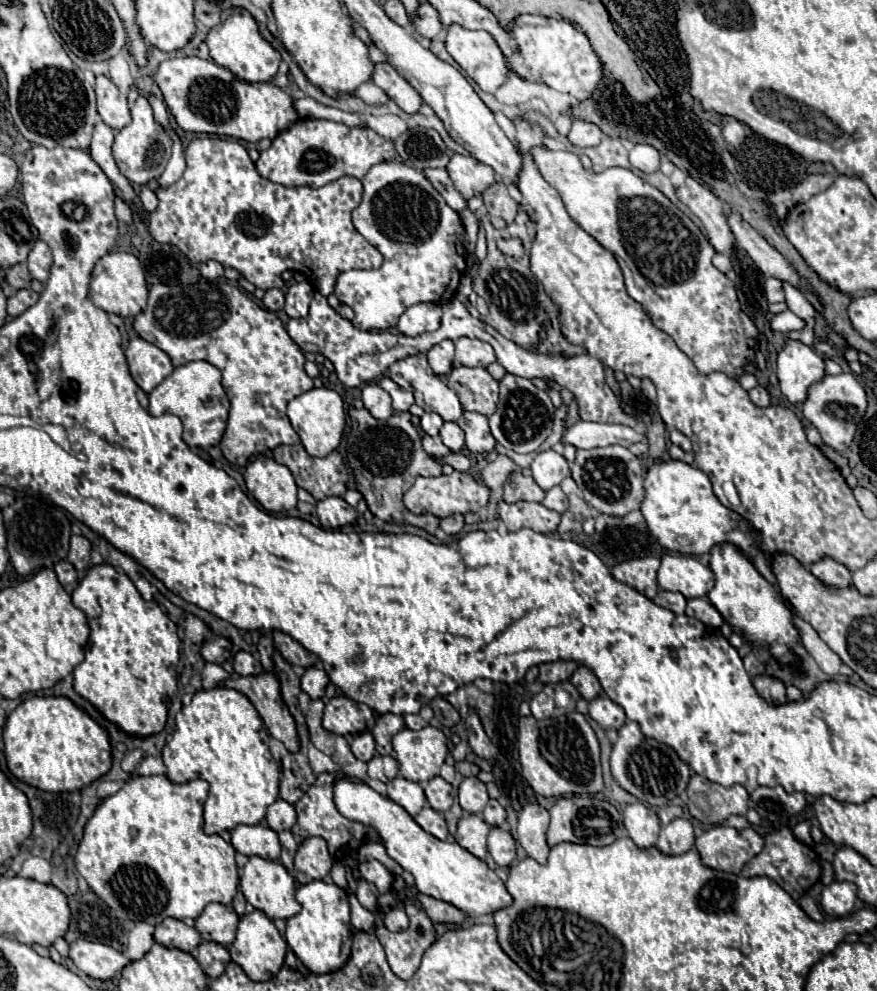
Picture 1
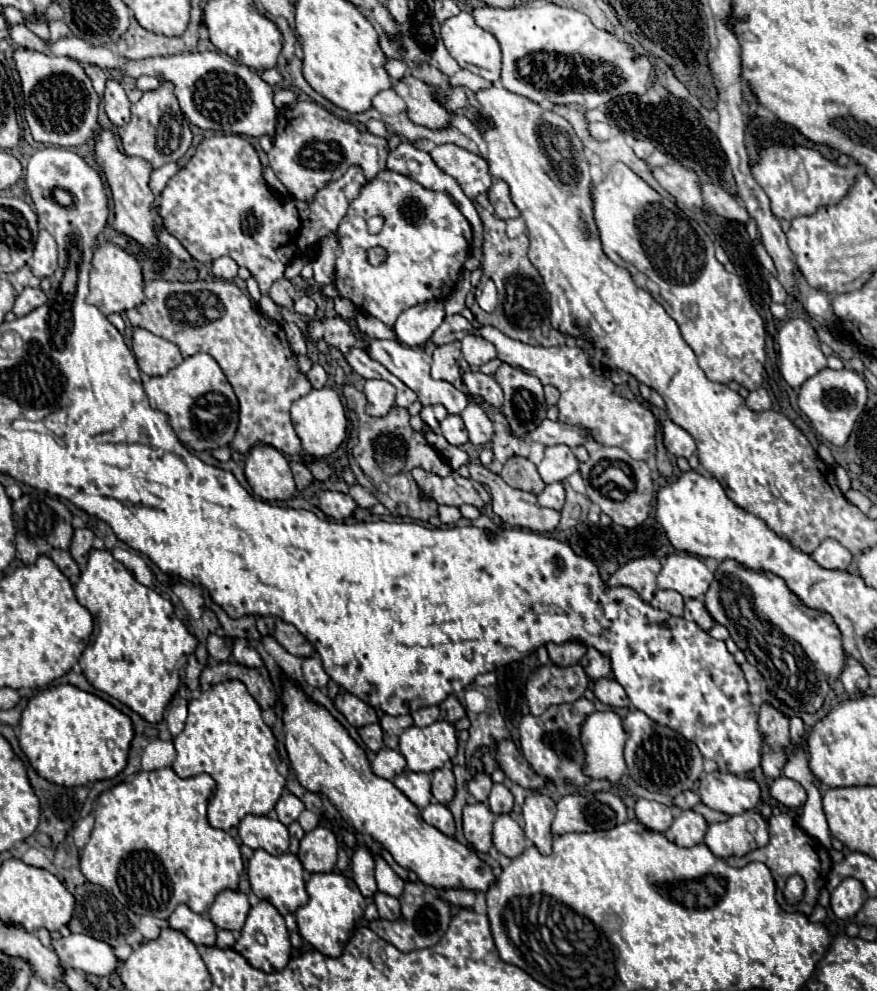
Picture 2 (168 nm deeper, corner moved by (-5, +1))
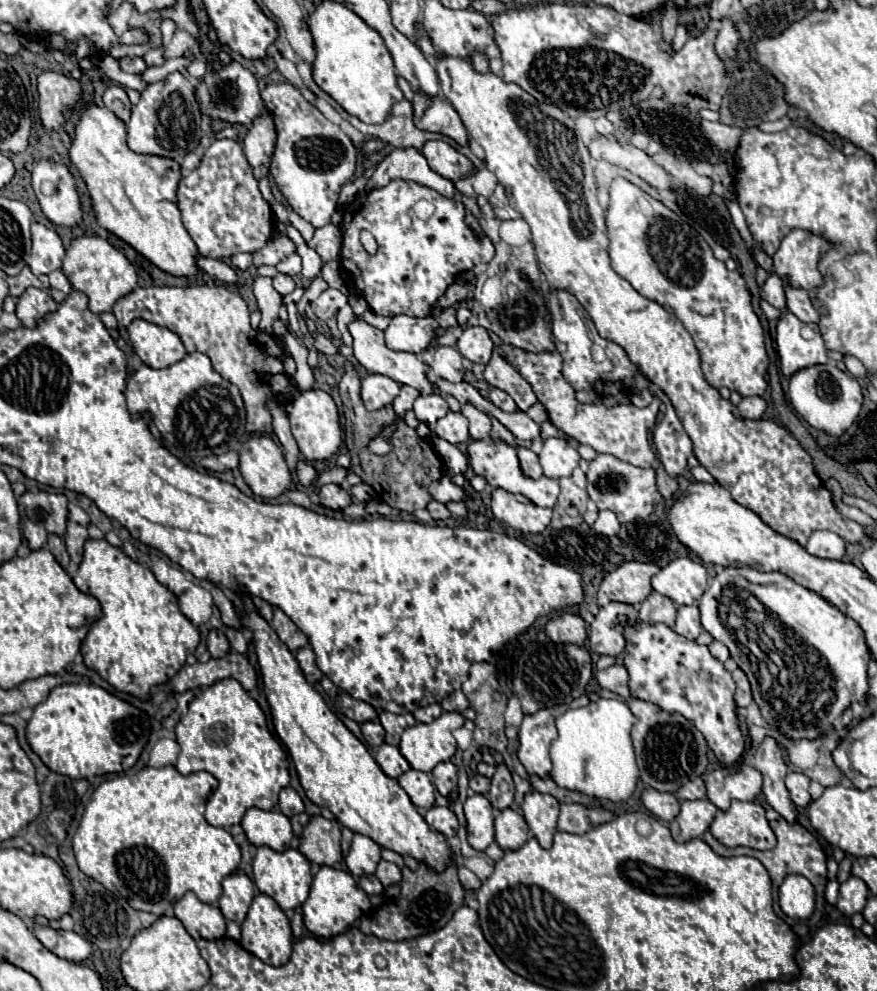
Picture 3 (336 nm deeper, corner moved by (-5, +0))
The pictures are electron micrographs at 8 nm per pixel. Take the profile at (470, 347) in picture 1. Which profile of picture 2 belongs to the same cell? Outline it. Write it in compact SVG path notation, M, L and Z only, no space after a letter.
M468 333L462 339L462 355L470 367L480 367L480 365L484 365L496 357L496 349L490 341Z

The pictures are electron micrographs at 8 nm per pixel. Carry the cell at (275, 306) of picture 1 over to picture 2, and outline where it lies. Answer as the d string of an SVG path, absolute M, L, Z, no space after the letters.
M278 279L278 281L272 285L272 289L270 289L270 297L272 297L272 301L274 301L276 305L292 309L294 297L296 297L296 289L294 289L294 285L292 285L288 279Z

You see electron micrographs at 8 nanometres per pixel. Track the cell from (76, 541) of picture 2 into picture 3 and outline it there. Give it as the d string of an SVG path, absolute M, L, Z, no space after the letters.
M68 522L68 530L66 530L66 536L64 536L64 542L66 542L66 548L68 548L68 554L70 554L72 562L80 564L86 540L88 540L86 526L76 524L76 522Z

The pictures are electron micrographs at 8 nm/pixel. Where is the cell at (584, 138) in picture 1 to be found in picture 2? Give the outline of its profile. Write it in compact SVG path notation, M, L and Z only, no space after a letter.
M590 123L588 129L590 129L592 137L598 139L598 141L610 139L610 125L606 125L606 123Z

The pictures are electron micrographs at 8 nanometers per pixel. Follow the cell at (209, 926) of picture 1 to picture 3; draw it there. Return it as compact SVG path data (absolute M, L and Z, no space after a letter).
M232 874L222 882L222 896L218 900L218 908L226 920L242 924L250 902L254 898L254 884L244 874Z

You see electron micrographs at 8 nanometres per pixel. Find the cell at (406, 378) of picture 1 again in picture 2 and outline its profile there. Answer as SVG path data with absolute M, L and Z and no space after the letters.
M370 339L368 341L368 347L366 347L366 353L372 361L378 361L380 365L384 365L392 375L396 375L400 381L404 381L416 395L418 395L418 401L422 405L434 405L434 403L440 403L448 409L448 413L462 413L468 405L468 395L458 391L454 385L450 385L448 381L434 381L430 377L430 363L432 363L432 357L424 351L424 349L412 349L412 347L406 347L402 343L398 343L396 339L388 341L388 339Z

